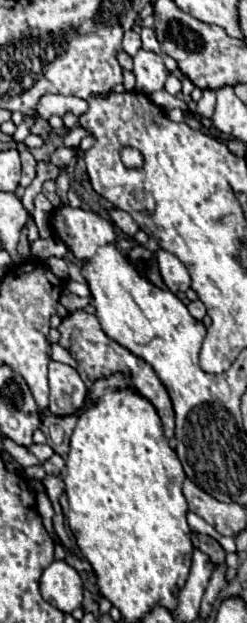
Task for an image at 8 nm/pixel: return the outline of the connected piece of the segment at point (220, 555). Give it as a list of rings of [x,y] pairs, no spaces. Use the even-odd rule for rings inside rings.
[[[199,534],[197,540],[199,540],[201,552],[205,552],[205,554],[213,560],[213,564],[225,562],[225,550],[221,548],[221,544],[219,544],[215,538],[211,538],[211,536],[207,536],[207,534]]]

